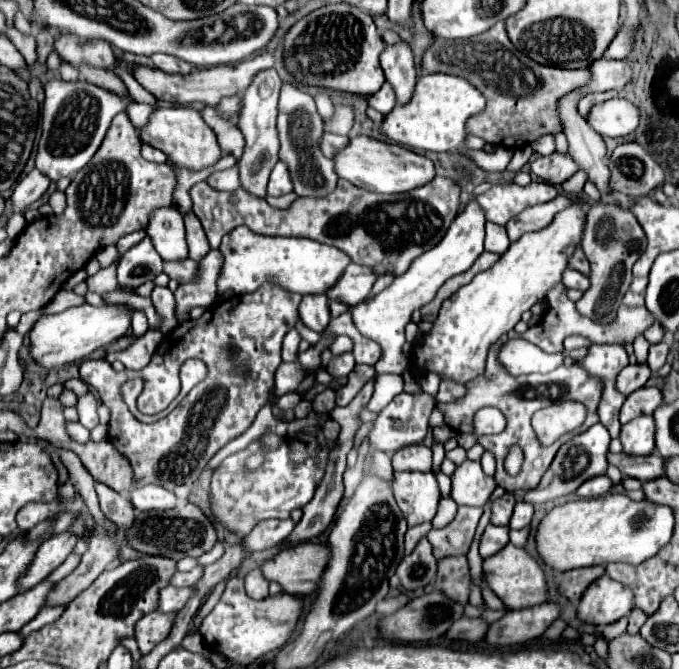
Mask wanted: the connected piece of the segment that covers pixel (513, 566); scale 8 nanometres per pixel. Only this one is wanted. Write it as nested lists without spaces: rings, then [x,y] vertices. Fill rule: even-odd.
[[[508,544],[504,546],[498,554],[486,558],[482,562],[484,568],[484,580],[488,588],[510,608],[510,610],[522,610],[530,608],[536,604],[542,604],[546,600],[546,582],[544,582],[544,572],[536,564],[532,556],[528,556],[522,548]]]

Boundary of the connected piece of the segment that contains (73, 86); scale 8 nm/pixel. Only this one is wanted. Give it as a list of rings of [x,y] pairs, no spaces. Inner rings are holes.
[[[60,78],[44,84],[46,100],[42,104],[42,136],[36,150],[36,168],[52,182],[82,170],[100,148],[116,114],[124,112],[132,100],[130,94],[120,96],[90,82],[64,82]]]

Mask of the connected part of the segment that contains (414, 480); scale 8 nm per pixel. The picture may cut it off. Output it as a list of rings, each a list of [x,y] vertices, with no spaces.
[[[394,472],[390,488],[408,528],[432,522],[440,498],[440,488],[432,472]]]

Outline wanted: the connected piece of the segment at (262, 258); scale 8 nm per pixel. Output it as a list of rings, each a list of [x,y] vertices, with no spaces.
[[[236,226],[230,234],[222,238],[218,246],[222,252],[222,274],[218,276],[218,298],[214,304],[222,302],[222,294],[232,290],[236,294],[250,294],[262,282],[274,282],[290,292],[298,294],[322,294],[326,292],[352,262],[342,250],[326,244],[318,244],[310,238],[282,238],[254,234],[248,226]]]

